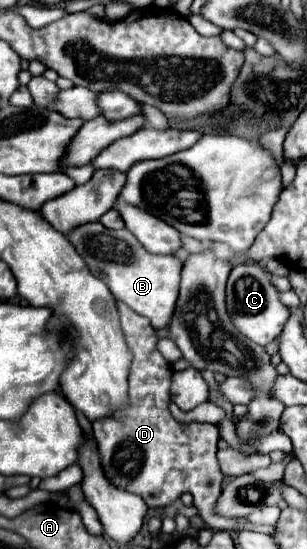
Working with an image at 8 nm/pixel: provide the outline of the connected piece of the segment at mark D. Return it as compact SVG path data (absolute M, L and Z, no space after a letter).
M116 302L116 306L120 312L124 338L134 354L134 360L128 380L130 408L118 412L112 418L104 418L92 424L104 476L116 488L142 496L150 508L164 508L176 502L184 492L190 492L194 496L198 514L210 528L238 530L240 520L220 518L214 514L214 504L222 492L224 480L224 474L220 472L216 460L220 428L216 424L180 424L172 418L168 410L172 366L156 348L158 336L150 328L150 322L146 318L142 318L122 302Z

